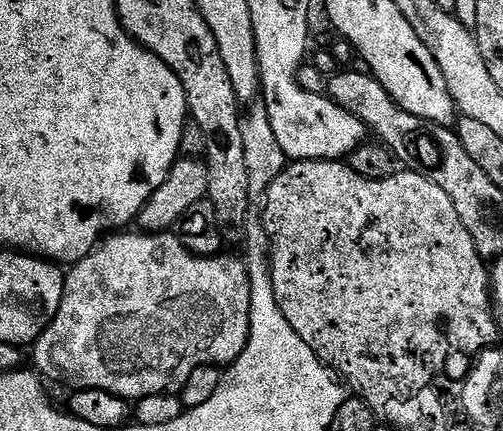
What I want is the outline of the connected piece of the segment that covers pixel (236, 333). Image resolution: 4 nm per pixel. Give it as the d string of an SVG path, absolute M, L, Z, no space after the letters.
M125 233L110 234L98 246L97 250L68 268L63 301L59 305L51 325L31 347L33 359L37 362L35 364L36 370L42 376L48 377L50 375L53 379L62 379L65 383L74 383L72 386L77 389L86 387L103 389L107 393L115 393L130 401L140 401L152 395L174 394L178 389L184 387L185 382L191 377L191 373L195 373L195 369L214 365L228 365L236 361L239 353L243 353L243 349L247 345L249 326L251 325L251 285L244 262L240 258L232 259L231 256L225 255L226 253L218 253L208 257L193 255L177 240L176 234L173 233L121 234Z

